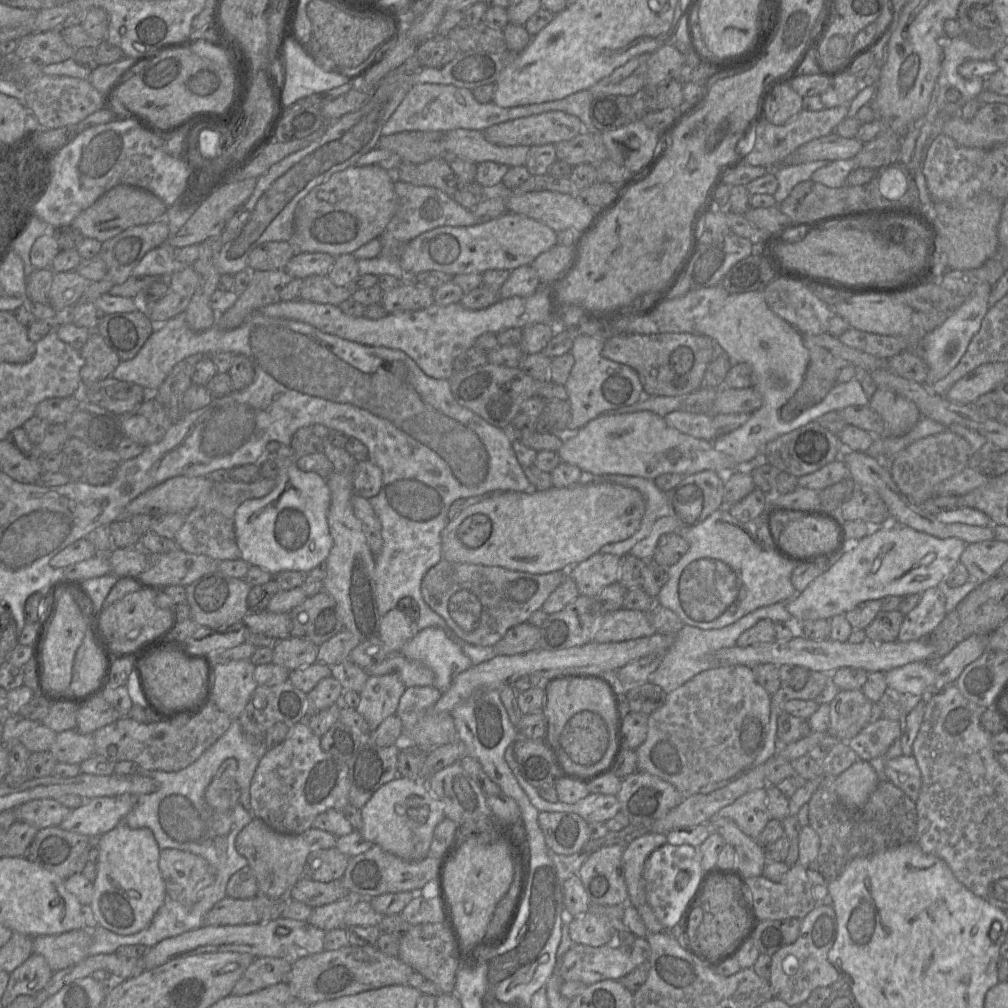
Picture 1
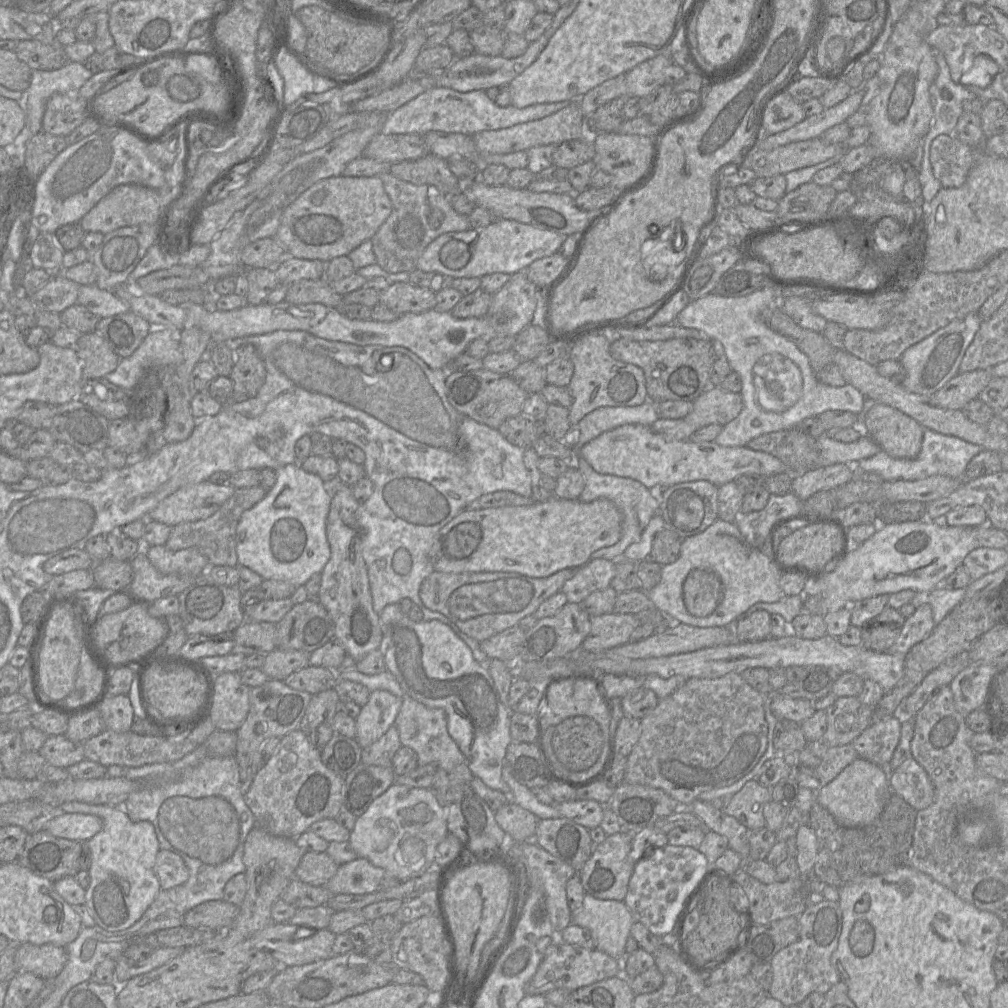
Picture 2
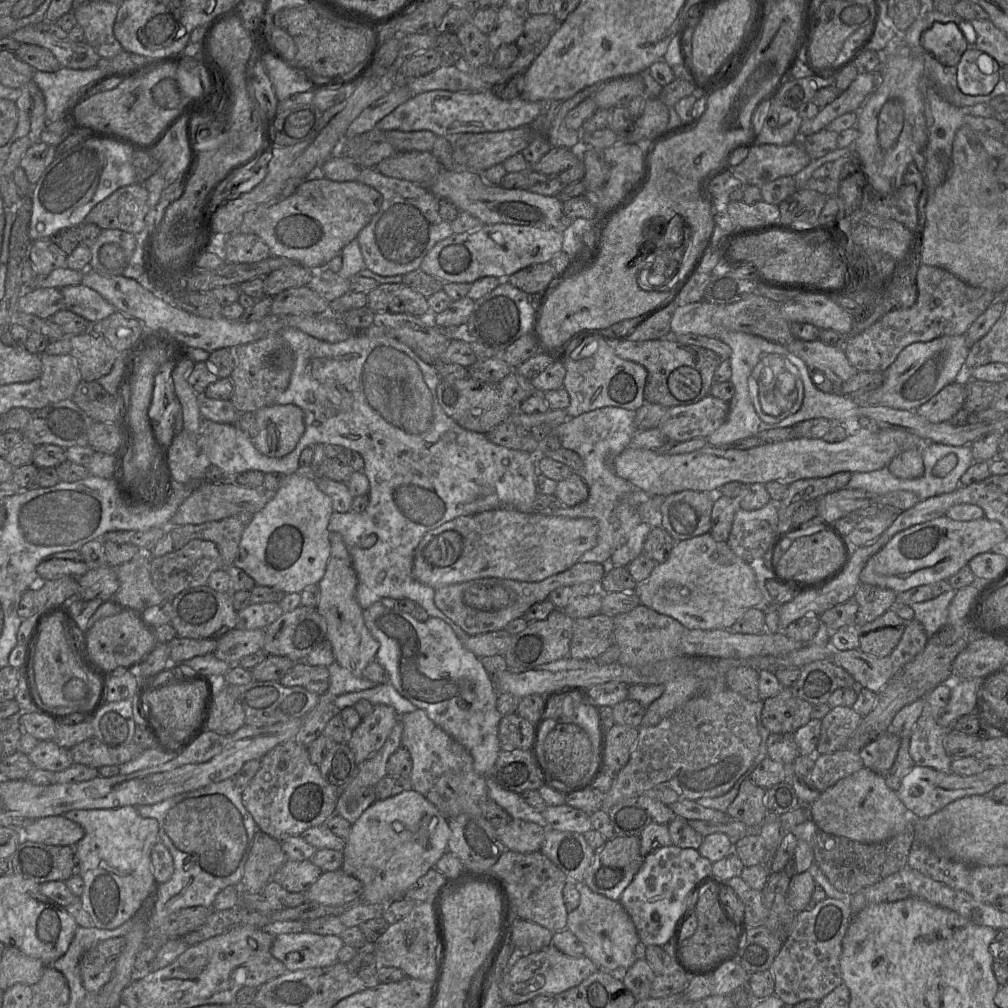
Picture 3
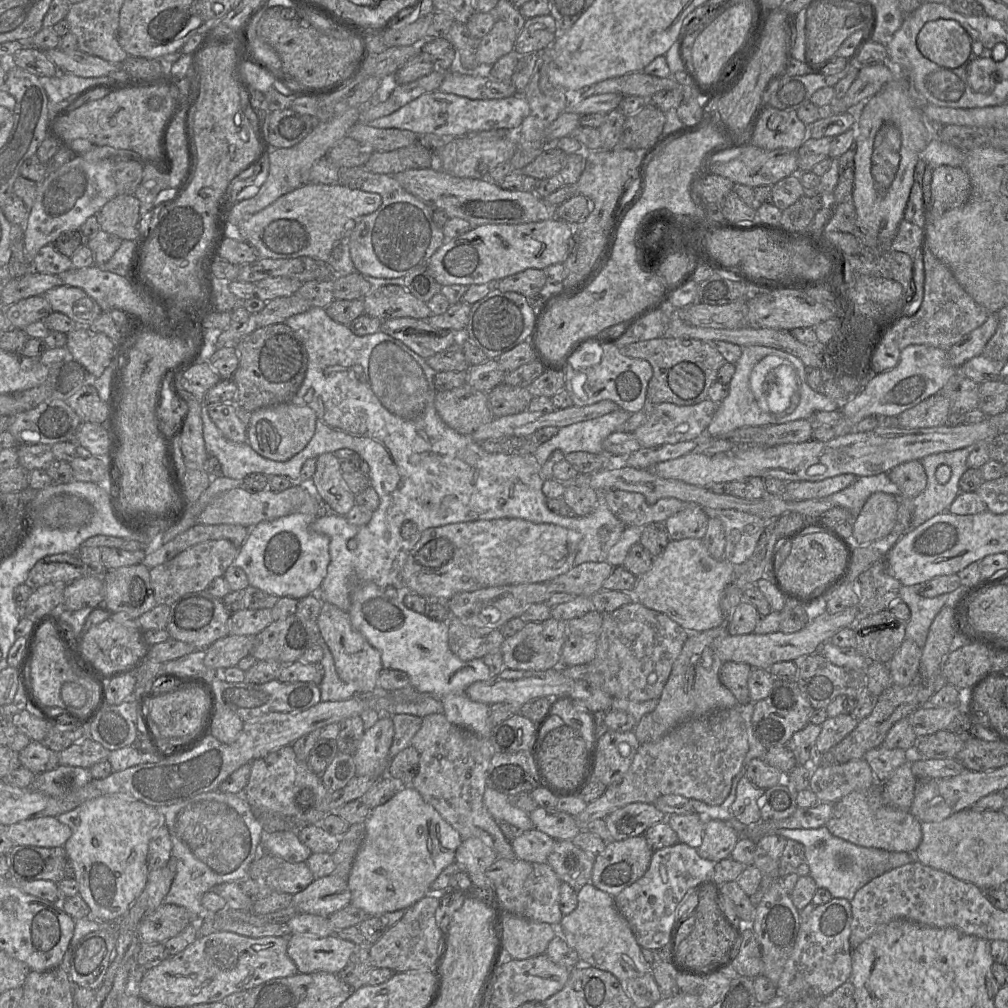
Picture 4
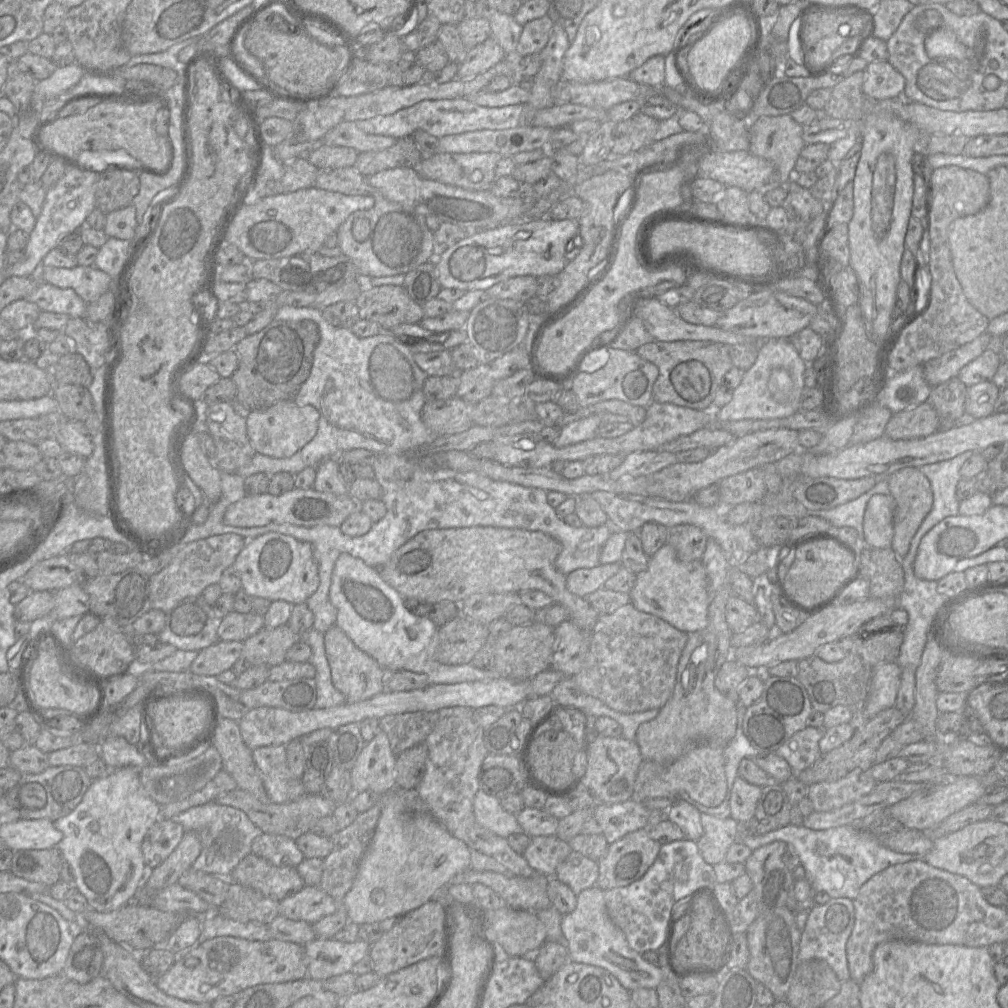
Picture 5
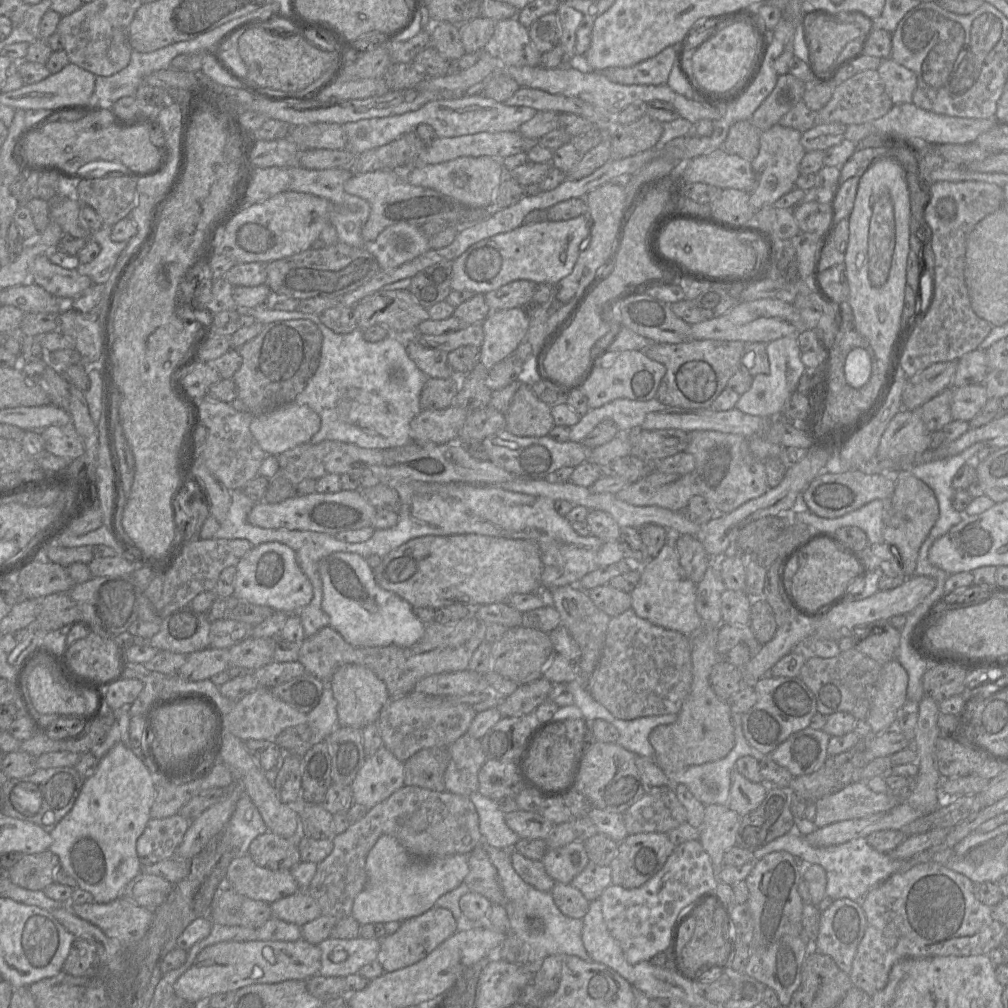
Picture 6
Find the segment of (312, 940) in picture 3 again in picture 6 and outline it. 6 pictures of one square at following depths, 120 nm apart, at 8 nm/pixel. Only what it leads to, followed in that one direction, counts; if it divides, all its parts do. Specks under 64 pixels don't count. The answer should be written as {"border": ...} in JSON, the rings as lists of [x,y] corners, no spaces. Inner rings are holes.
{"border":[[[327,938],[317,946],[321,950],[321,967],[318,975],[323,977],[346,977],[357,974],[359,969],[376,960],[381,939],[355,939]],[[335,950],[345,950],[347,958],[342,962],[332,962],[329,955]]]}

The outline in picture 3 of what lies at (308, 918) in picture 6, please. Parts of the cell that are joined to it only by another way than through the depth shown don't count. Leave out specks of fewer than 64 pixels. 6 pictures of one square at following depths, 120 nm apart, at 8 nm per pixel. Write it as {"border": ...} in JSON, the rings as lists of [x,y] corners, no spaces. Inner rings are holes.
{"border":[[[342,869],[323,872],[318,880],[305,892],[307,902],[329,906],[351,905],[361,899],[363,884]]]}

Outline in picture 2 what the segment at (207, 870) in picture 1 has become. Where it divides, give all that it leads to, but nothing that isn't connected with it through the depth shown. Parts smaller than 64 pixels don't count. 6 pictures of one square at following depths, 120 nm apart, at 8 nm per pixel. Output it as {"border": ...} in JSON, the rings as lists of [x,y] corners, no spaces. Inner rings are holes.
{"border":[[[160,849],[157,853],[155,872],[161,889],[170,889],[181,885],[189,877],[189,870],[182,857],[165,849]]]}

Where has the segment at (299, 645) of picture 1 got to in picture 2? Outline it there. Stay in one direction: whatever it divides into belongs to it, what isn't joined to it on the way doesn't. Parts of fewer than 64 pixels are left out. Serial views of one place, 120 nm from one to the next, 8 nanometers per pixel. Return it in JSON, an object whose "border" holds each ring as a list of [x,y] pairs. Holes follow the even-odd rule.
{"border":[[[276,647],[266,654],[261,669],[269,679],[284,681],[291,673],[309,666],[309,654]]]}

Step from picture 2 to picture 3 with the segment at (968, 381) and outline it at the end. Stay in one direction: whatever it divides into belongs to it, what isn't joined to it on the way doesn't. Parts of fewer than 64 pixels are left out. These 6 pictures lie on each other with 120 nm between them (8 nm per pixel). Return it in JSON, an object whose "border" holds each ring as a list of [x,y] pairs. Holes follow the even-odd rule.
{"border":[[[956,381],[943,387],[915,412],[932,423],[945,422],[963,407],[965,399],[965,384]]]}

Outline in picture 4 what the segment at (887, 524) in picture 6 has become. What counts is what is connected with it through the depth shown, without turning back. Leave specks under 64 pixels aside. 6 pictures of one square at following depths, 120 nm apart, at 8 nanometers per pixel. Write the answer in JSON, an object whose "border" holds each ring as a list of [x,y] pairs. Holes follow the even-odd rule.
{"border":[[[920,460],[899,464],[888,473],[890,480],[900,489],[898,522],[904,525],[904,531],[911,527],[911,515],[914,499],[925,489],[927,475]]]}

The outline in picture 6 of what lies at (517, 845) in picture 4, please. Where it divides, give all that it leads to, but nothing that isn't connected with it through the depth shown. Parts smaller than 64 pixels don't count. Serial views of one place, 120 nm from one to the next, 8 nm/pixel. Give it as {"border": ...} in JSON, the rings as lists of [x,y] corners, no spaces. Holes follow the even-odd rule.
{"border":[[[573,841],[560,848],[547,849],[541,862],[555,882],[570,884],[590,860],[583,842]]]}

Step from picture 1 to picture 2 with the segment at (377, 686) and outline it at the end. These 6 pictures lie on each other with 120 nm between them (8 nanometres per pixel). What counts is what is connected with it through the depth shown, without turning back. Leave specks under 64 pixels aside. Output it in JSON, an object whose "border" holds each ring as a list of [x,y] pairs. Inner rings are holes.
{"border":[[[386,690],[370,693],[368,702],[356,718],[355,739],[362,748],[376,742],[394,725],[403,700]]]}

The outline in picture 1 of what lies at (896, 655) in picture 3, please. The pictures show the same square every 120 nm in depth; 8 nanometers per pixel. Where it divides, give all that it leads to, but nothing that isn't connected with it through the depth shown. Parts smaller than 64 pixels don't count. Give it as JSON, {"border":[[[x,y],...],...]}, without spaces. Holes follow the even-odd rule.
{"border":[[[939,587],[926,590],[921,594],[919,604],[904,616],[897,640],[908,642],[926,639],[946,615],[942,590]]]}

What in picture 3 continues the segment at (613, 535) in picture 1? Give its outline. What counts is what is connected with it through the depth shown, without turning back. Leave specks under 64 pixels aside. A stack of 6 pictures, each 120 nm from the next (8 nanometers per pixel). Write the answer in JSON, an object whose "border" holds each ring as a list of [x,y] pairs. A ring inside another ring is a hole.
{"border":[[[497,508],[459,516],[424,535],[414,551],[412,574],[419,582],[434,589],[488,577],[539,582],[579,562],[580,557],[597,544],[598,531],[594,519],[567,518],[536,511],[525,513],[513,508]]]}

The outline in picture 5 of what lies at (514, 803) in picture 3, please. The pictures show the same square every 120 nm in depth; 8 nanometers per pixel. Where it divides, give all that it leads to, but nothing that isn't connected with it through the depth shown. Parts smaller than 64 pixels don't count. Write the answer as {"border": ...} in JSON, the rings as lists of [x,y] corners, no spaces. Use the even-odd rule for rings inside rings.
{"border":[[[481,789],[475,794],[473,812],[479,825],[505,839],[511,834],[523,833],[516,815],[504,810],[499,798]]]}

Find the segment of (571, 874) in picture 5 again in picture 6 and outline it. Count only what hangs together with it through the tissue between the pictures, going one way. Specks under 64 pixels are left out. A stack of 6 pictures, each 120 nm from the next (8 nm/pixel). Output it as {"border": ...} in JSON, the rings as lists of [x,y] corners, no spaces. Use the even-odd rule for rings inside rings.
{"border":[[[590,861],[570,885],[579,890],[588,902],[599,899],[603,890],[612,885],[611,868],[598,866]]]}

